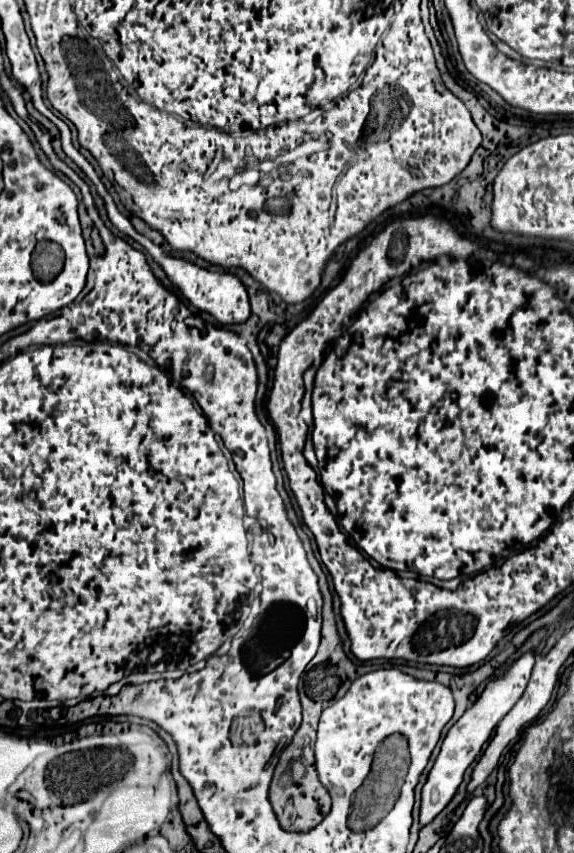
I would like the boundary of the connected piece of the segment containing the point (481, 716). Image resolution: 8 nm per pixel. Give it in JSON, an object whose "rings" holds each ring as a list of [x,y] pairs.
{"rings":[[[524,654],[520,660],[516,660],[512,664],[512,668],[500,678],[500,680],[492,680],[484,694],[464,712],[464,716],[448,730],[444,742],[442,742],[442,750],[428,774],[428,782],[422,788],[422,806],[420,806],[420,824],[426,826],[430,824],[452,800],[452,796],[456,794],[462,776],[466,772],[466,768],[476,760],[476,756],[480,754],[484,742],[490,738],[492,730],[498,726],[498,722],[510,712],[510,708],[518,702],[518,698],[522,696],[528,680],[530,680],[530,672],[534,666],[534,654]]]}

